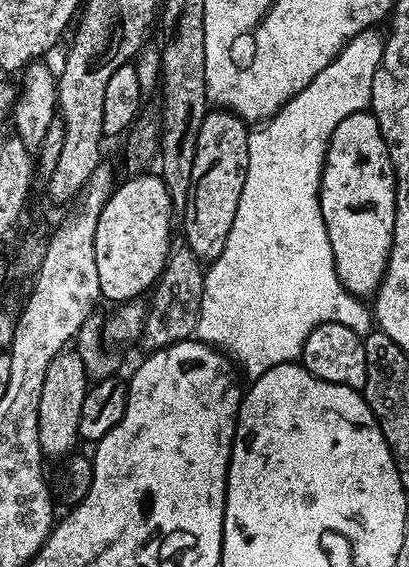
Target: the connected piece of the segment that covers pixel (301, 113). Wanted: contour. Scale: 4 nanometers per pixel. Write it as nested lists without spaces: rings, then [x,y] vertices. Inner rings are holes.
[[[371,29],[356,33],[356,37],[352,37],[352,41],[348,41],[348,45],[344,45],[344,49],[340,49],[337,57],[303,91],[293,95],[274,116],[250,131],[248,137],[248,173],[244,177],[244,193],[240,193],[240,201],[236,205],[236,218],[233,219],[232,229],[228,232],[228,242],[224,244],[224,253],[220,253],[220,257],[216,257],[214,262],[205,268],[202,276],[202,300],[200,301],[196,332],[197,338],[201,342],[210,347],[216,347],[229,356],[233,366],[239,372],[242,370],[247,375],[247,380],[259,379],[261,375],[268,373],[268,369],[272,369],[281,363],[293,363],[301,360],[304,341],[308,341],[308,333],[312,333],[312,329],[316,329],[316,325],[321,323],[348,325],[348,329],[352,329],[356,334],[363,337],[375,330],[376,324],[371,308],[367,304],[365,307],[362,304],[365,302],[359,296],[351,295],[350,292],[346,291],[336,273],[336,265],[332,257],[332,241],[328,241],[328,229],[324,225],[324,217],[320,213],[320,197],[318,194],[320,193],[326,150],[330,144],[332,133],[336,133],[336,125],[340,125],[340,121],[344,121],[344,117],[352,117],[352,113],[365,111],[370,106],[372,77],[376,77],[376,69],[380,65],[382,54],[386,48],[383,32],[380,32],[381,30]]]

